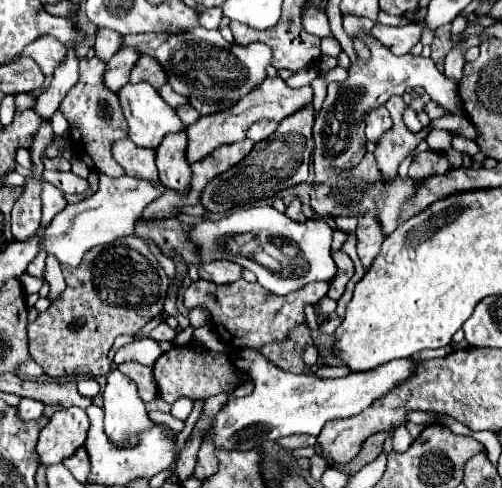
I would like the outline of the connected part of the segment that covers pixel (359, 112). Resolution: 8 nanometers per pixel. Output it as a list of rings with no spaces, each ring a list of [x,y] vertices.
[[[365,34],[361,38],[367,40],[367,44],[371,48],[369,62],[355,58],[351,62],[351,66],[347,68],[347,72],[349,72],[347,82],[329,84],[327,98],[325,98],[323,108],[313,126],[313,138],[315,138],[313,166],[317,168],[313,184],[323,184],[325,180],[329,180],[329,176],[335,176],[337,172],[341,172],[345,168],[353,168],[353,164],[361,162],[361,156],[365,154],[365,122],[363,122],[363,118],[369,110],[383,106],[393,94],[405,94],[407,90],[421,86],[431,96],[431,100],[441,104],[447,112],[463,114],[461,100],[457,96],[457,84],[449,78],[445,78],[437,70],[437,66],[431,58],[413,56],[413,54],[395,56],[385,46],[377,44],[369,34]]]

